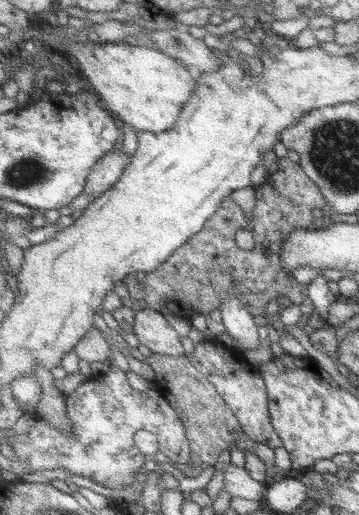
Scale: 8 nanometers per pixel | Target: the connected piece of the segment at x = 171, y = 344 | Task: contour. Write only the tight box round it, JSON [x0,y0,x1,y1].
[133,308,185,356]

